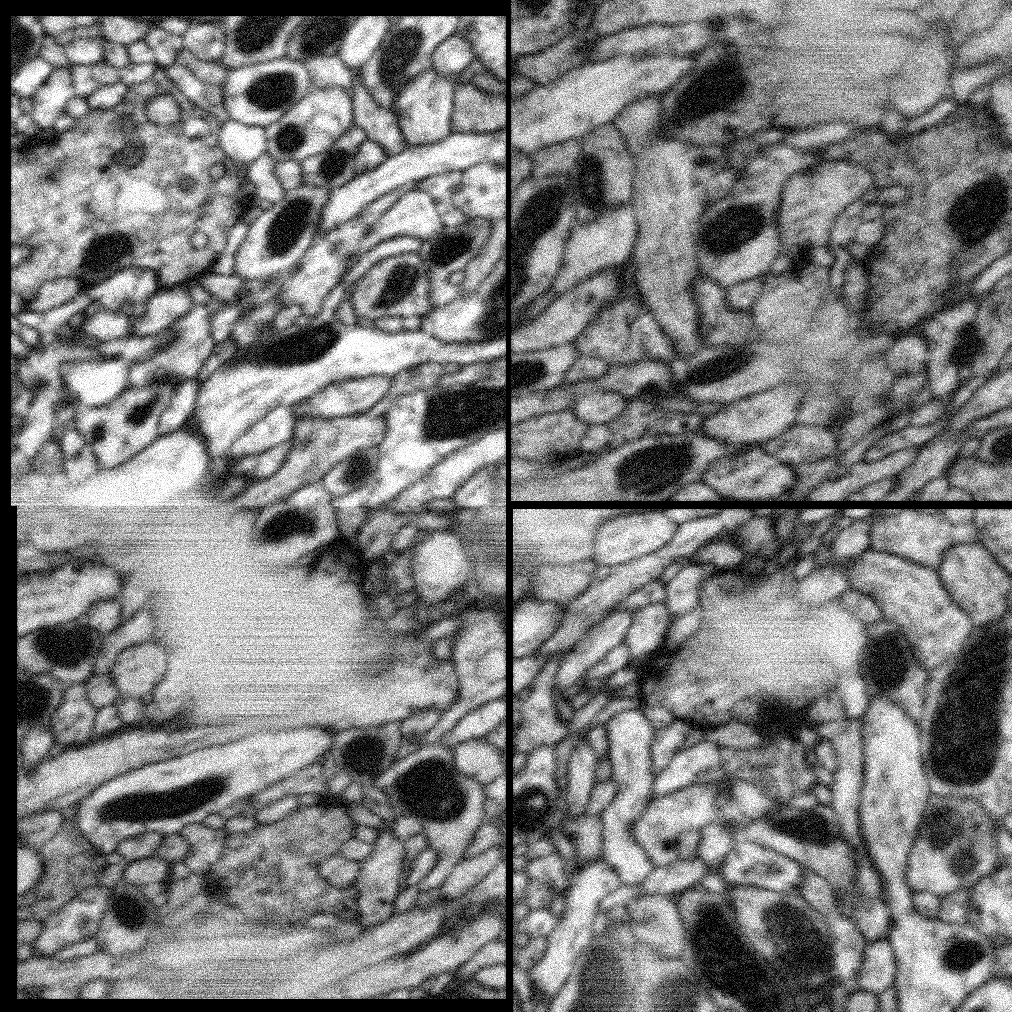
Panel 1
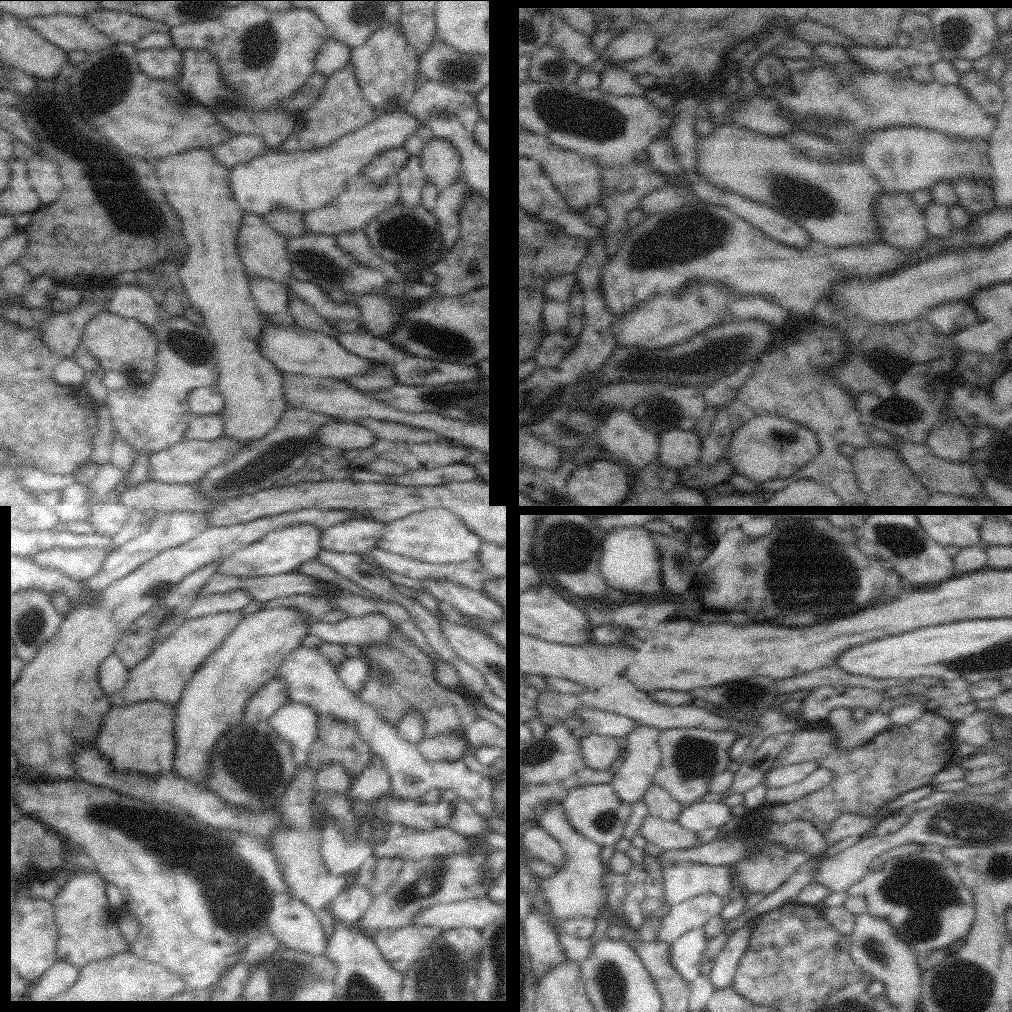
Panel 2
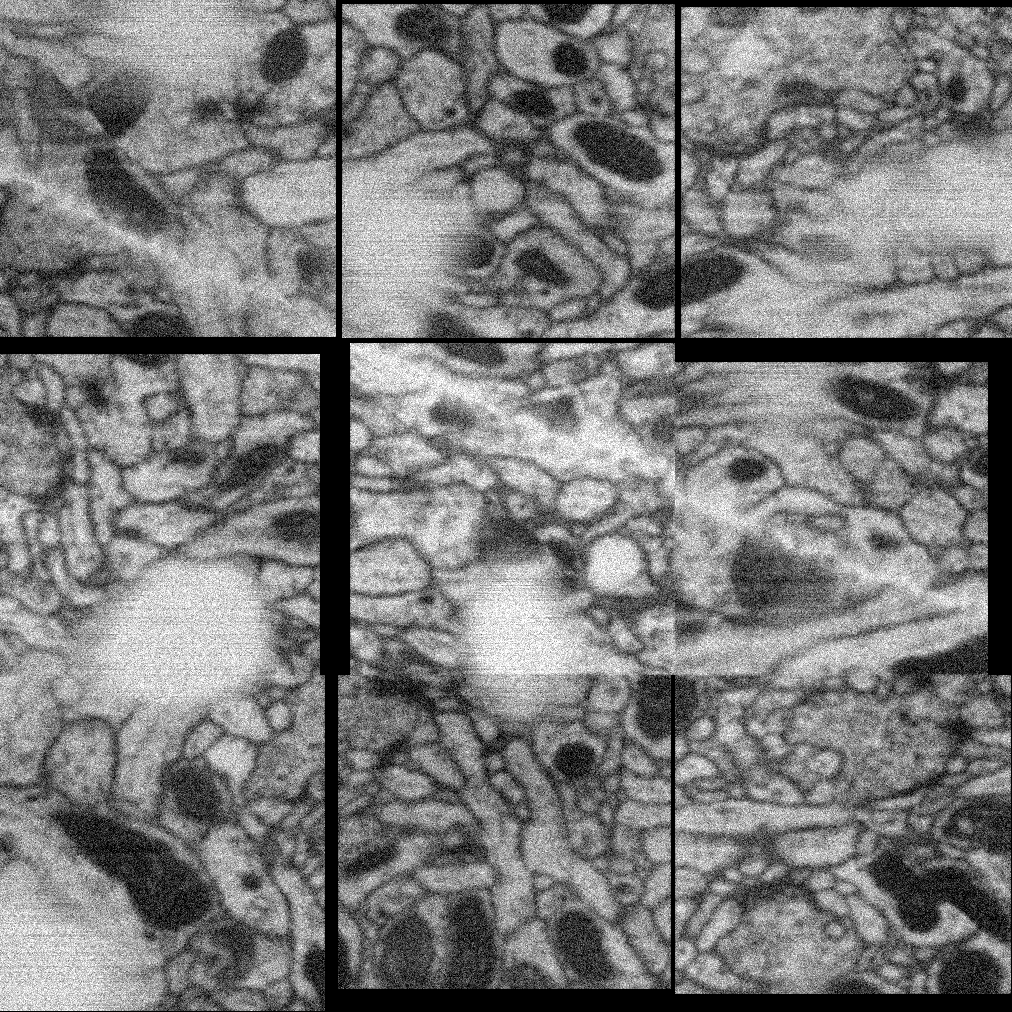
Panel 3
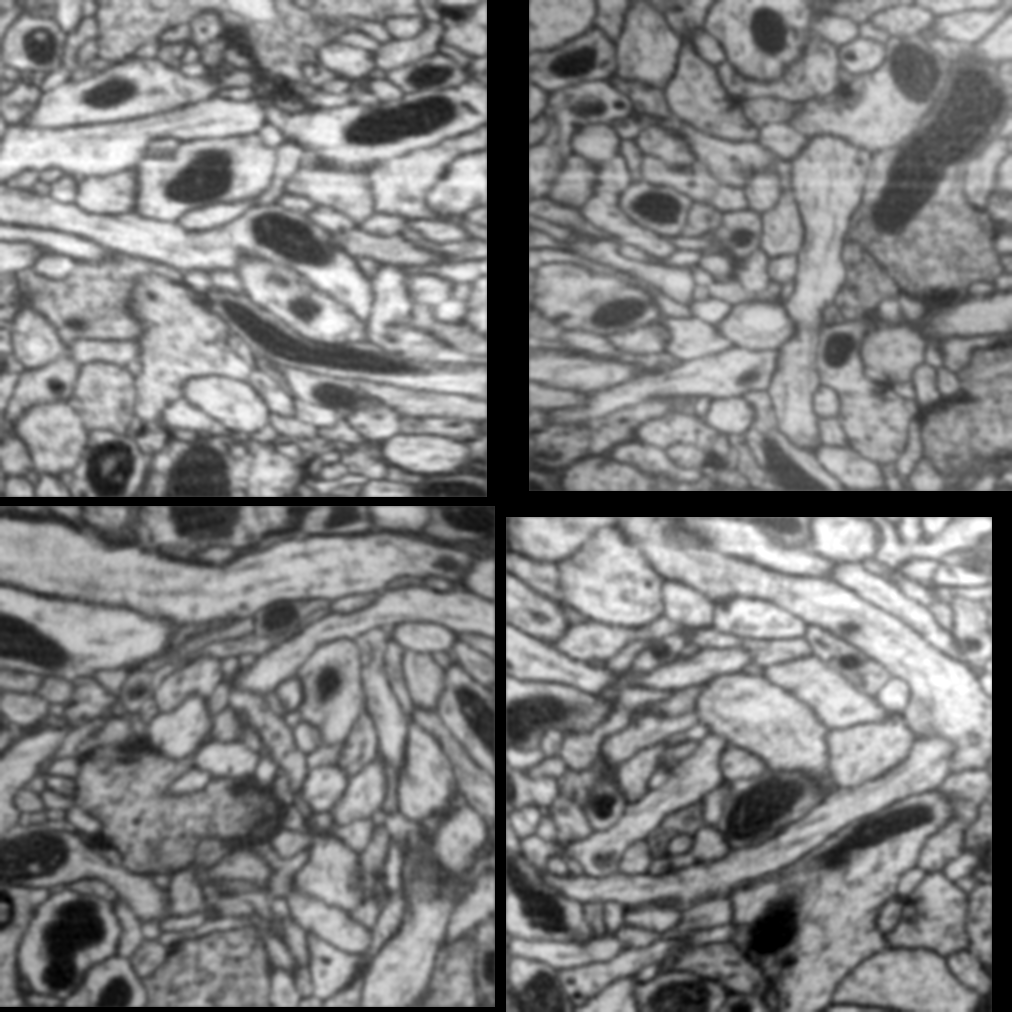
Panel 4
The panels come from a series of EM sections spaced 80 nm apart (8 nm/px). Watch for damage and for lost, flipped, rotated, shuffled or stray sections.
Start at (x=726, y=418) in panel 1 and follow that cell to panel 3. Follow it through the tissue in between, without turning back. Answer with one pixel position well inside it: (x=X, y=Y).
(x=167, y=526)

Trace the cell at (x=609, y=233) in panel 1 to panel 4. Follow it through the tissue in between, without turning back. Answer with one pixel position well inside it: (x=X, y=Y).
(x=786, y=269)

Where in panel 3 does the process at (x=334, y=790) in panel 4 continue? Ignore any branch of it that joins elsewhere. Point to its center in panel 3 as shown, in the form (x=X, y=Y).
(x=694, y=767)

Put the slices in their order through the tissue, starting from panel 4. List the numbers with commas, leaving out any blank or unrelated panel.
4, 2, 3, 1

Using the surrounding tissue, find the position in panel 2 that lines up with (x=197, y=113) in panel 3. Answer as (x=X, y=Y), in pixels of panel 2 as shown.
(x=175, y=105)

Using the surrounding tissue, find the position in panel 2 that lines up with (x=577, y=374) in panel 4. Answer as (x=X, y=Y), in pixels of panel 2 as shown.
(x=529, y=411)

